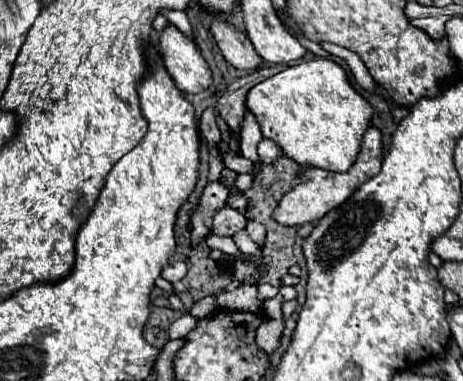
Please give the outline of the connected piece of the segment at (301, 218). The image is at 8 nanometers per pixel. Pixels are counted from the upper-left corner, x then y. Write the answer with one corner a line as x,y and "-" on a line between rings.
371,126
365,132
365,136
363,136
357,160
353,162
353,166
347,172
339,174
339,172
327,172
327,170
321,170
321,168
307,168
301,174
299,184
293,190
289,190
279,200
277,208
273,210
273,220
283,224
283,226
303,226
303,224
321,220
333,208
343,204
353,194
353,190
357,190
363,182
373,178
381,170
381,162
383,162
383,156
381,156
381,134
379,134
377,128

